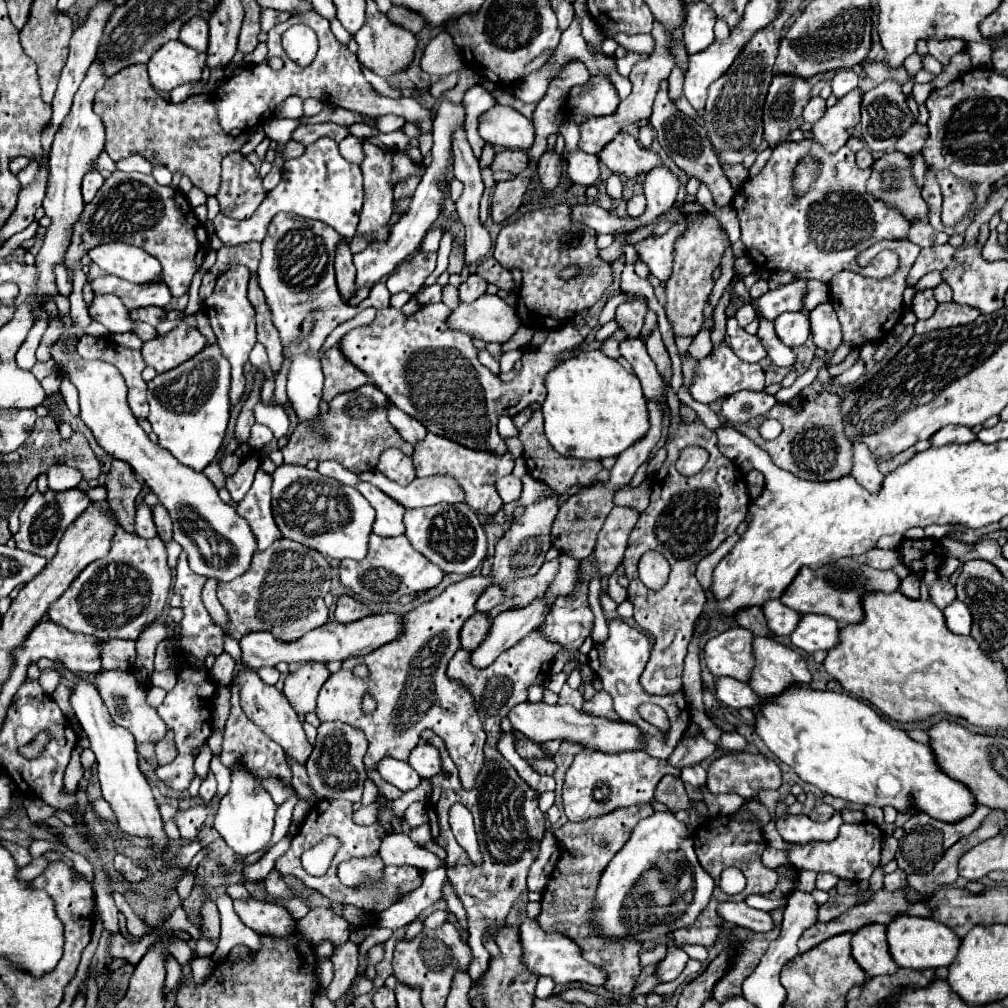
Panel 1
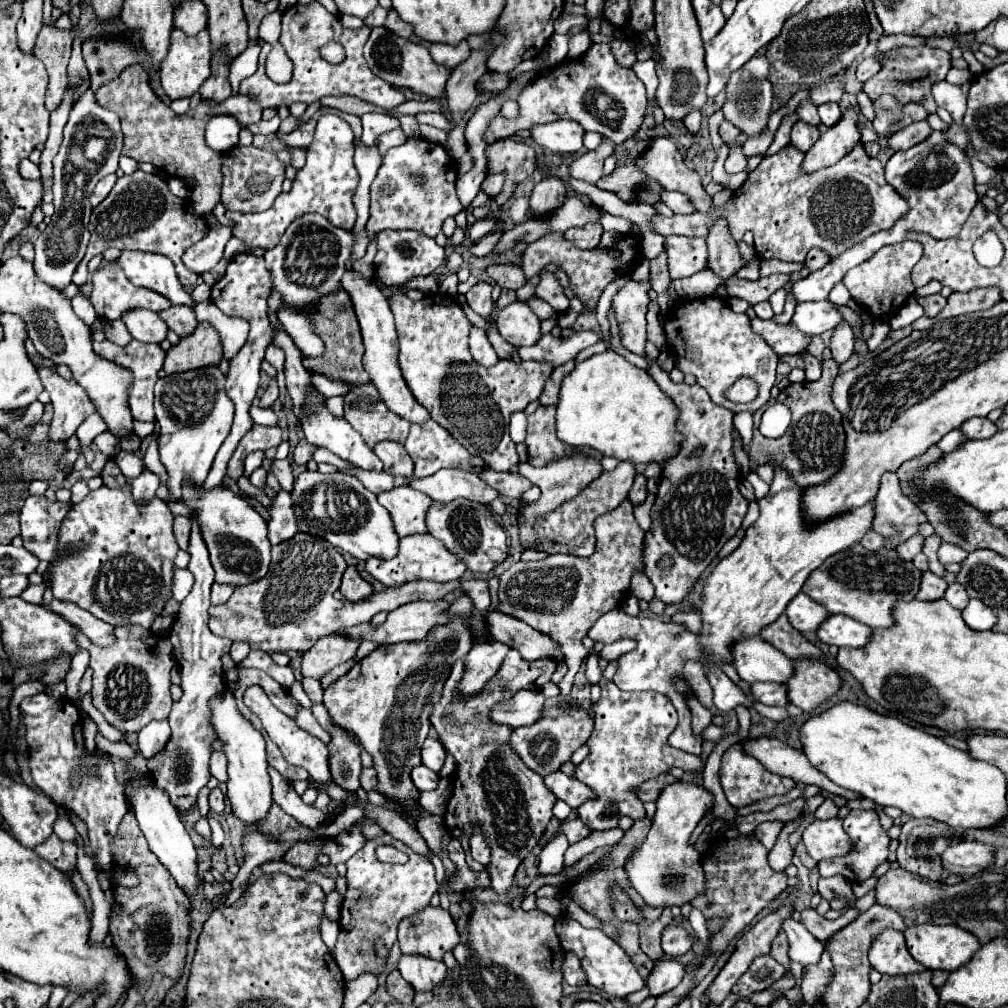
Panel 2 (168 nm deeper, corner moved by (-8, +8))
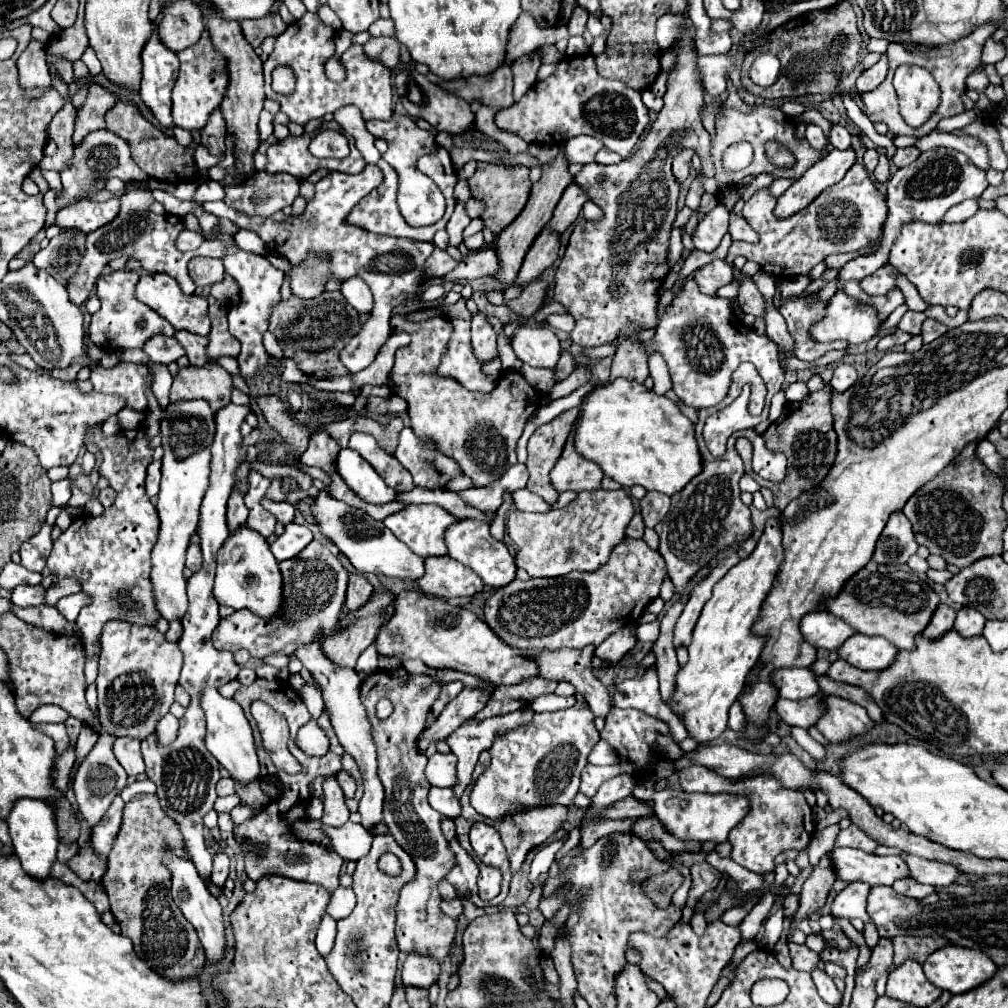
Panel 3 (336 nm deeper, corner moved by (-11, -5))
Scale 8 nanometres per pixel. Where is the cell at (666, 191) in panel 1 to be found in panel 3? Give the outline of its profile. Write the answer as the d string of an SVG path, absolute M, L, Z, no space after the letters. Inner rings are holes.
M716 206L708 214L704 214L704 218L696 224L692 242L698 250L712 252L726 232L728 232L728 208Z

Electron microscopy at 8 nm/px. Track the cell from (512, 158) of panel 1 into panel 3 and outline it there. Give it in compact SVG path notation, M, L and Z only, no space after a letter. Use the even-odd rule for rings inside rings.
M480 162L474 176L468 180L472 196L486 202L486 210L482 212L480 218L494 234L500 234L524 208L530 188L532 188L528 174L530 174L530 170L526 166L504 166L504 164Z

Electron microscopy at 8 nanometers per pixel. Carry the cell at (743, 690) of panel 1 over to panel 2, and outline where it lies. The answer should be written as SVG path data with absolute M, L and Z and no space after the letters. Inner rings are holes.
M755 683L751 687L751 695L755 701L761 701L765 705L775 705L775 707L787 707L789 697L787 697L787 687L785 685L775 685L775 683Z

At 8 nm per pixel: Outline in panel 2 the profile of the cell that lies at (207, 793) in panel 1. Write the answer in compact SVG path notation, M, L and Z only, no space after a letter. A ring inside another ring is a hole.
M213 789L213 791L211 791L211 795L209 795L209 805L211 805L211 811L223 813L223 809L225 809L225 795L221 793L221 789Z

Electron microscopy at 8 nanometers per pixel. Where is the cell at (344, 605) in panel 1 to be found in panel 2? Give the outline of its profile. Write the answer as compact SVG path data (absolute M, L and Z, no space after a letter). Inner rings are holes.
M351 565L351 567L347 567L347 571L343 575L339 591L341 591L341 595L345 595L345 599L349 599L349 601L355 603L355 601L361 601L361 599L369 597L373 593L373 587Z

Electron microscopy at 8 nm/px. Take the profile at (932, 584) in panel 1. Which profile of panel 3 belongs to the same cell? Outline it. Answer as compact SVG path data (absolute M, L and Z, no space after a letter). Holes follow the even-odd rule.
M962 606L956 612L956 620L954 620L954 628L962 634L962 636L978 636L982 634L986 618L982 614L978 614L978 610Z

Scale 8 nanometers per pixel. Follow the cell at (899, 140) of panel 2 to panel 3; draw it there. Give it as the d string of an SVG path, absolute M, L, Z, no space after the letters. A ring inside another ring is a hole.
M908 146L908 148L898 148L896 154L892 156L892 162L902 168L902 166L908 166L910 162L914 162L916 158L920 156L920 150L916 146Z

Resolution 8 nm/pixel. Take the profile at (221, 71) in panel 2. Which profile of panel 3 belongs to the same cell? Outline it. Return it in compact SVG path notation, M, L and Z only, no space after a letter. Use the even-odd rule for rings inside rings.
M216 110L214 114L210 114L210 122L206 122L206 126L200 130L200 142L212 152L212 154L220 154L224 152L224 134L226 134L226 122L222 118L222 112Z

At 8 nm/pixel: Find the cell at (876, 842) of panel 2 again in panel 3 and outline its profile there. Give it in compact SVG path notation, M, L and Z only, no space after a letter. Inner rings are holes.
M850 826L846 830L840 830L836 838L836 846L858 846L866 852L874 852L878 848L878 842L874 842L870 836L866 836L858 826Z

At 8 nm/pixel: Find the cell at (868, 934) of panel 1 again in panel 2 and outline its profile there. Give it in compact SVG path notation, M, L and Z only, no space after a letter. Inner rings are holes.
M885 929L869 949L869 961L873 969L883 975L911 975L927 971L907 951L905 937L901 931Z

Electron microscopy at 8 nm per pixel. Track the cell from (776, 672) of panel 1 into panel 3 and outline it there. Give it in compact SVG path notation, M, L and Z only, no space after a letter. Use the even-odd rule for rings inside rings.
M826 694L818 696L826 704L826 708L814 726L830 742L844 742L850 736L864 734L874 726L874 722L868 718L862 706L838 696L826 696Z

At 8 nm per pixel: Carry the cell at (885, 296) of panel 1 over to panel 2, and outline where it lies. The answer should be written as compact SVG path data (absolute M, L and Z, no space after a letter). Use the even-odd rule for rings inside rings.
M901 241L895 245L883 247L871 259L849 269L847 275L843 277L843 283L849 289L849 293L855 299L859 299L873 317L889 319L899 307L903 307L907 303L907 299L915 291L915 285L911 281L911 269L921 259L921 253L923 253L923 247L915 241Z

